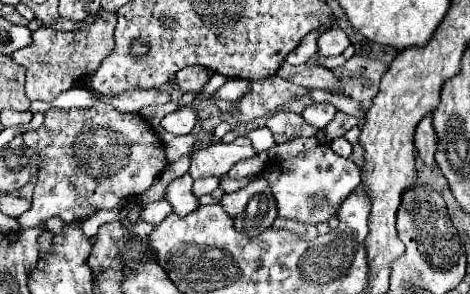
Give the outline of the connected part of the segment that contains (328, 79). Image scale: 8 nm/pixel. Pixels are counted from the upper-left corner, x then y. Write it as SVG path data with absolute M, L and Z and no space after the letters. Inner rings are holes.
M283 64L277 72L281 78L295 82L299 86L305 88L329 88L335 90L339 94L343 94L341 90L341 82L333 76L331 70L323 68L323 66L311 66L311 64L301 64L301 66L291 66L291 64Z

